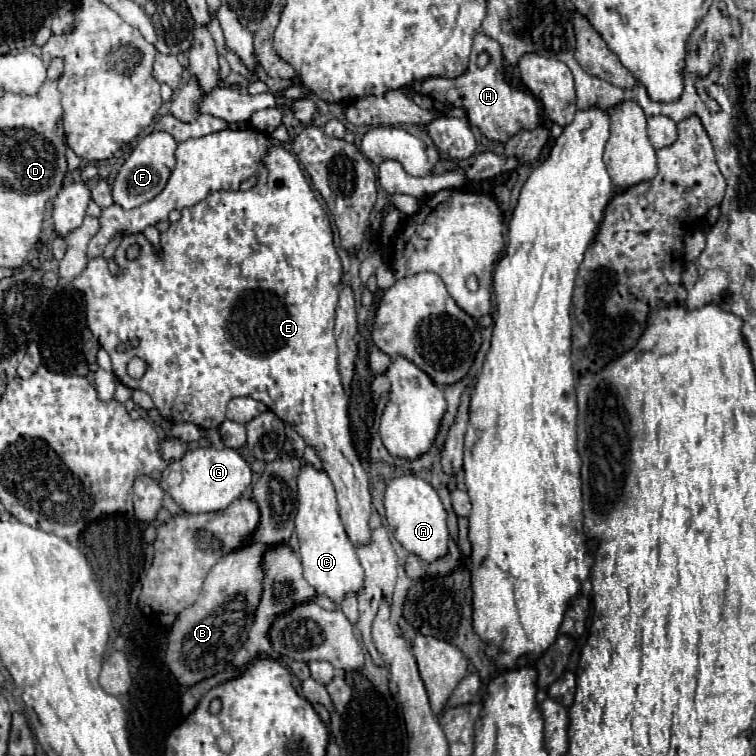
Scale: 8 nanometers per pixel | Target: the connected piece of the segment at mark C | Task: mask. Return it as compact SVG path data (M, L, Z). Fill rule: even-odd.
M303 466L299 472L299 508L295 517L295 529L301 544L301 564L305 580L315 588L319 596L341 604L347 594L357 594L363 588L363 568L357 560L355 546L351 544L343 522L337 512L335 488L325 472L317 472L311 466Z

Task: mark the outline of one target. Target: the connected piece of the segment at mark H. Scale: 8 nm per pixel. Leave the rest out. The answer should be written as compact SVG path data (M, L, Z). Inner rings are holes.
M477 32L475 38L473 38L473 50L471 50L467 70L457 78L439 78L439 76L425 78L423 84L421 84L421 94L429 96L429 98L433 98L437 102L449 102L453 106L465 108L469 112L467 114L469 124L477 126L481 130L481 134L487 136L489 140L507 142L519 130L523 130L523 128L531 130L531 128L541 124L541 108L539 108L537 100L529 92L513 90L505 82L501 46L493 38L485 36L483 32ZM481 52L487 52L491 56L491 60L489 60L489 64L485 68L475 66L475 60L477 60L477 56Z

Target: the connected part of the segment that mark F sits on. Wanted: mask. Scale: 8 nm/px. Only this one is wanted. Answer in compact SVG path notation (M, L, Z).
M151 132L147 134L131 152L131 156L121 166L115 182L113 182L113 200L123 208L135 208L149 200L153 200L167 184L167 178L175 166L175 148L177 142L167 132Z

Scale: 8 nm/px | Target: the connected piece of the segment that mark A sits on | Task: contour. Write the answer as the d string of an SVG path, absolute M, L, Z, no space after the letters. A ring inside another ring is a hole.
M409 474L391 480L385 492L385 514L395 540L407 552L421 556L421 560L425 562L433 562L445 556L445 548L449 544L447 512L437 496L437 490L431 484L427 484L423 478Z

